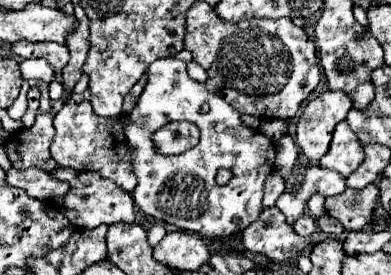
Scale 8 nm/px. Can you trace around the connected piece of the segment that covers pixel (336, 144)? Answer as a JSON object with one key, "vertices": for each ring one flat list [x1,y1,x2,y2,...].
{"vertices":[[338,122,328,152,320,158,320,166,340,172,344,178,354,172,364,158,362,144,346,122]]}

